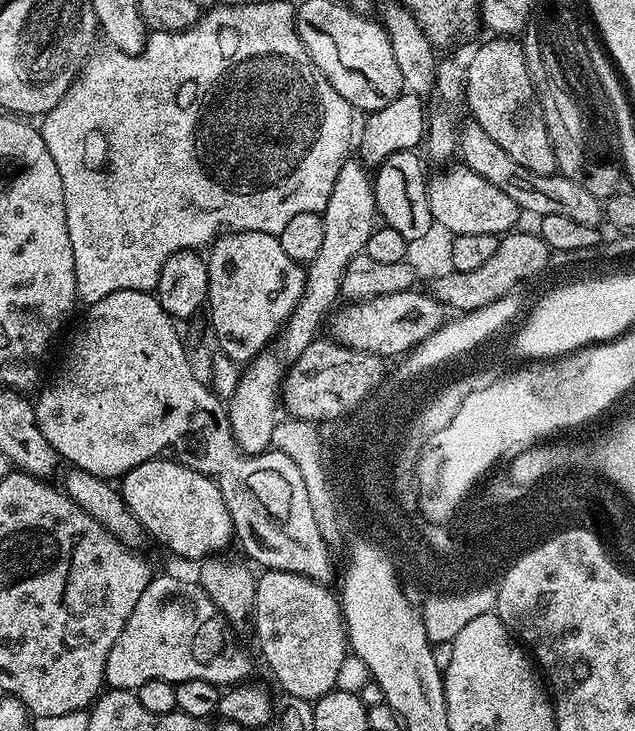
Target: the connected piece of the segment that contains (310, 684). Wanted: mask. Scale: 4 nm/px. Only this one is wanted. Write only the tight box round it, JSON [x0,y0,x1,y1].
[255,571,350,702]

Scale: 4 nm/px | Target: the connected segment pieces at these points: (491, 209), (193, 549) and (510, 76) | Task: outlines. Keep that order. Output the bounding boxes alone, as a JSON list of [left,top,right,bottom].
[[428,164,521,236],[118,458,233,561],[466,38,558,176]]

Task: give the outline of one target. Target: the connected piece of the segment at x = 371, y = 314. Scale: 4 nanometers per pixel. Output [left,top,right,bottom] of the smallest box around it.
[331,290,446,358]

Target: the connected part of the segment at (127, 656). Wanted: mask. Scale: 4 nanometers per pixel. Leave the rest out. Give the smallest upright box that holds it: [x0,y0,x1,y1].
[104,575,252,690]

